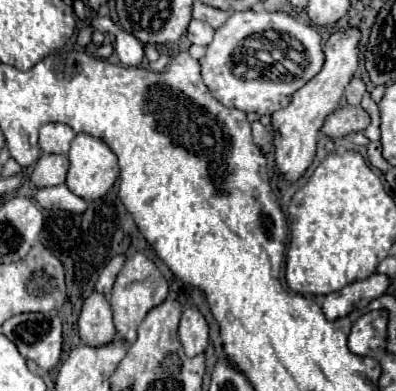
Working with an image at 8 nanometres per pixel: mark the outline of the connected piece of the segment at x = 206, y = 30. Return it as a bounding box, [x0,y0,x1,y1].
[187,21,213,45]

